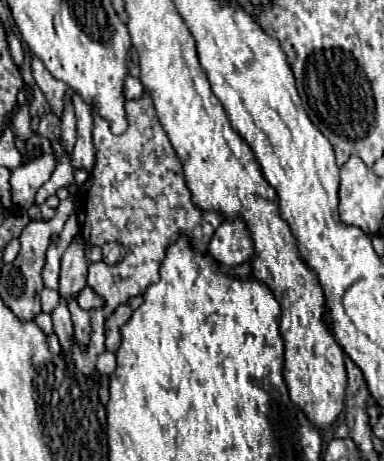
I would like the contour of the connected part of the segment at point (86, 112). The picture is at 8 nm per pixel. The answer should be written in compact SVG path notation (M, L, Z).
M72 95L72 105L78 121L78 139L70 157L72 167L74 171L78 169L90 171L96 163L96 147L92 141L92 113L90 113L90 107L78 95Z

